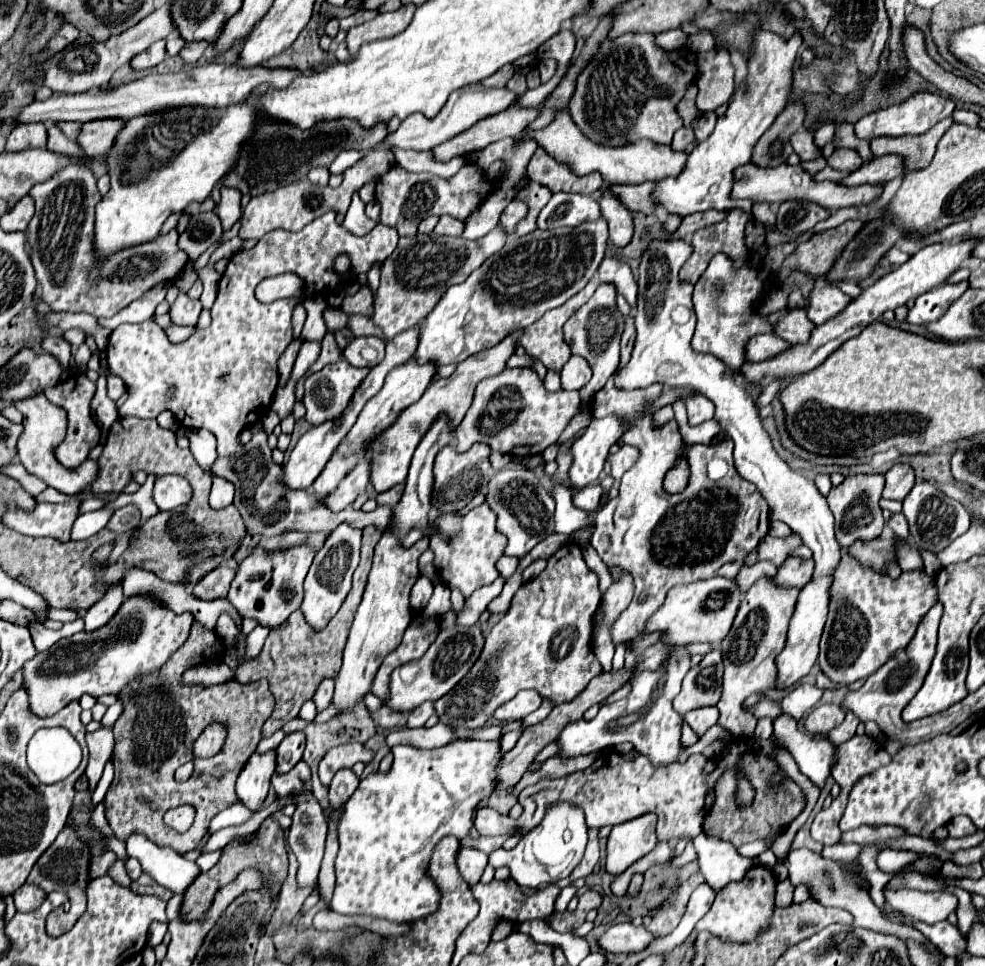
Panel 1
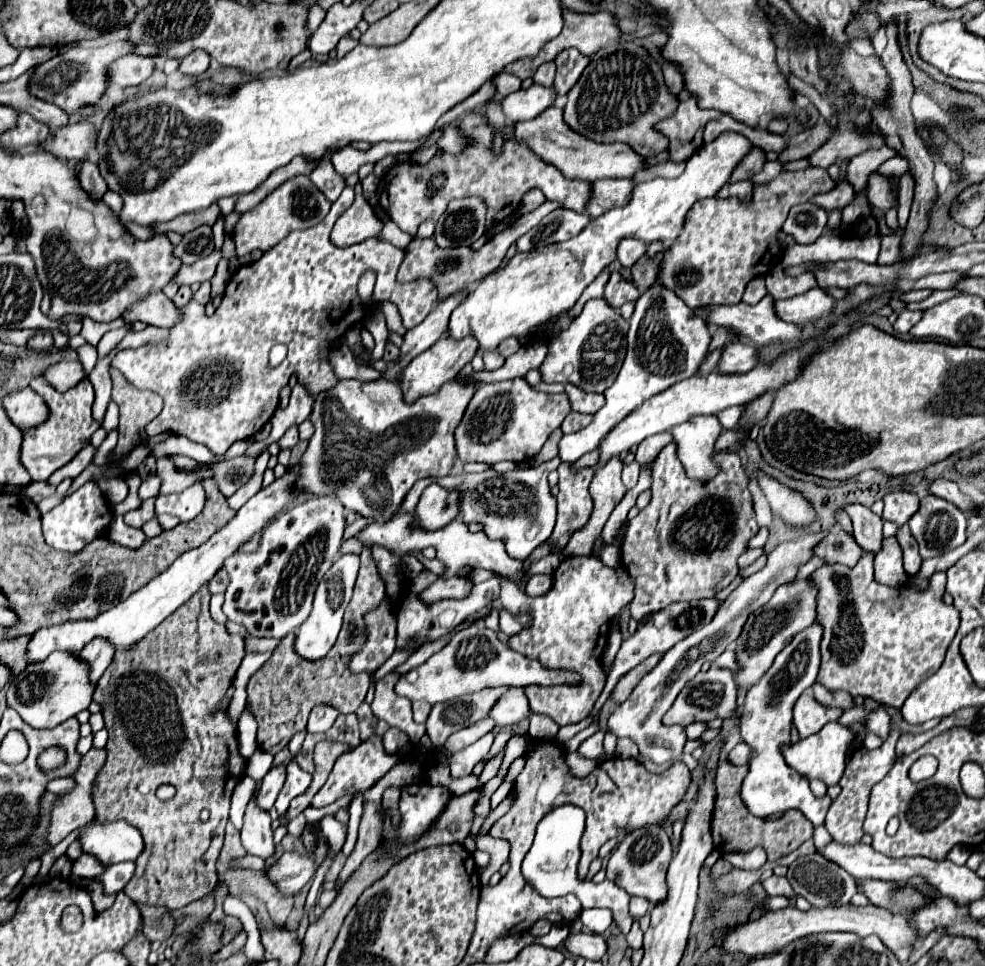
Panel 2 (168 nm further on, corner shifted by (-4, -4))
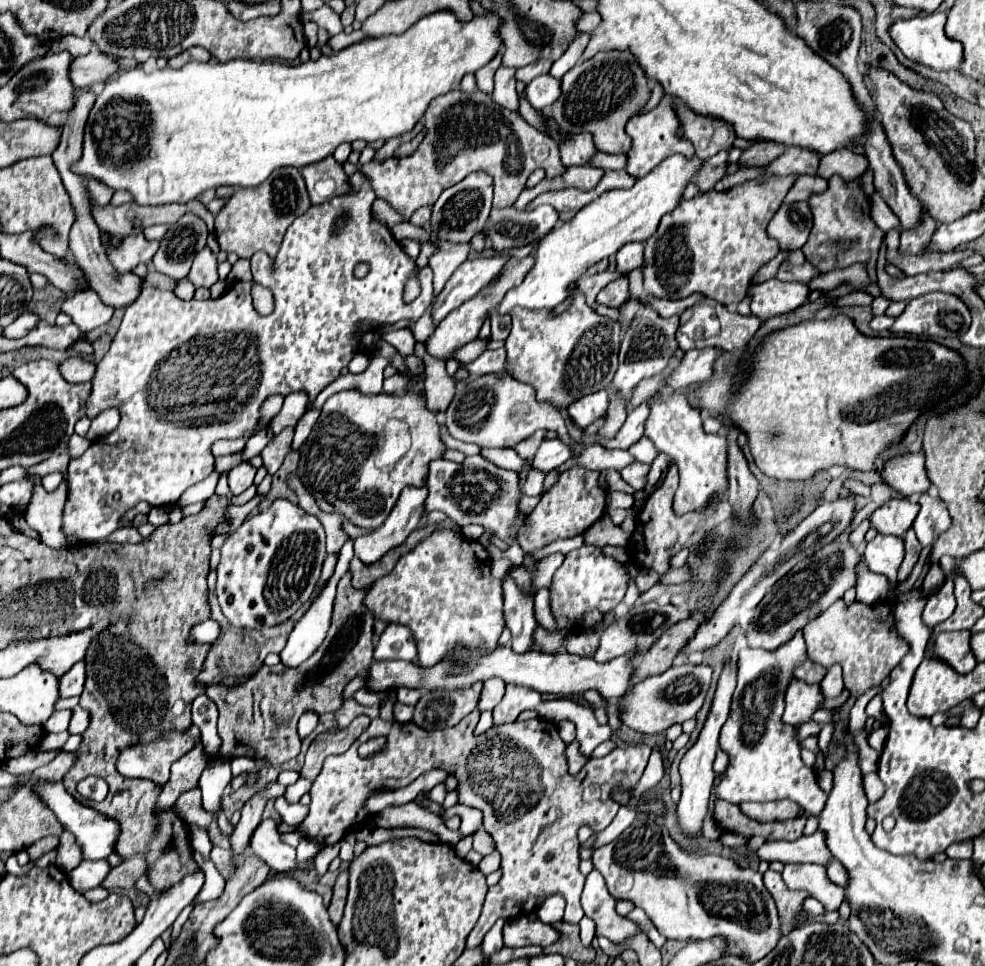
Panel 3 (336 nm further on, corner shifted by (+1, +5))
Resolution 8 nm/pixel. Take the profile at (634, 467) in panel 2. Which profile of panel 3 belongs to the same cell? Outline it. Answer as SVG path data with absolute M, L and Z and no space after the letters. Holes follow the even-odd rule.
M634 462L634 464L626 466L624 470L620 470L620 474L622 474L622 478L624 478L634 490L644 490L644 488L646 488L646 482L648 482L648 470L650 470L648 464Z

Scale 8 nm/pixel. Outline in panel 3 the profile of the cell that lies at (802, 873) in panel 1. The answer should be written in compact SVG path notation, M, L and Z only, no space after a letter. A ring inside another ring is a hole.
M786 864L782 878L788 888L810 892L826 910L838 910L844 900L844 888L834 886L820 864Z

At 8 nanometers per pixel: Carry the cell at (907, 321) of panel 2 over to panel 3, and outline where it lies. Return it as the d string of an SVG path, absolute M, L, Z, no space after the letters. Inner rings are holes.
M882 314L882 316L874 316L874 318L870 320L870 328L876 330L876 332L880 332L880 330L888 330L892 324L894 324L894 318L890 318L890 316L886 316L886 314Z

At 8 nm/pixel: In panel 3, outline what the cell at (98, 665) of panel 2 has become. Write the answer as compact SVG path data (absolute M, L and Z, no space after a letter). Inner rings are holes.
M78 662L74 664L62 678L60 678L60 686L58 686L58 692L60 692L60 698L72 698L72 696L80 696L82 694L82 688L84 688L84 662Z

